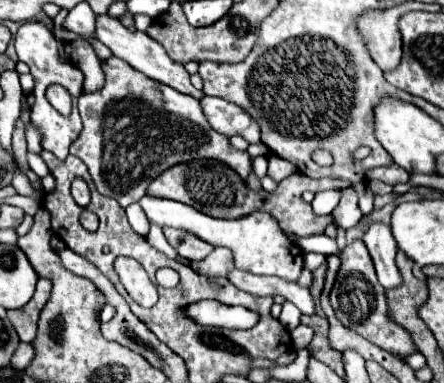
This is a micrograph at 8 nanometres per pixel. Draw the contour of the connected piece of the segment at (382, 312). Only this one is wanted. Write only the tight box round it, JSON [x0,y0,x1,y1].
[331,240,417,362]

